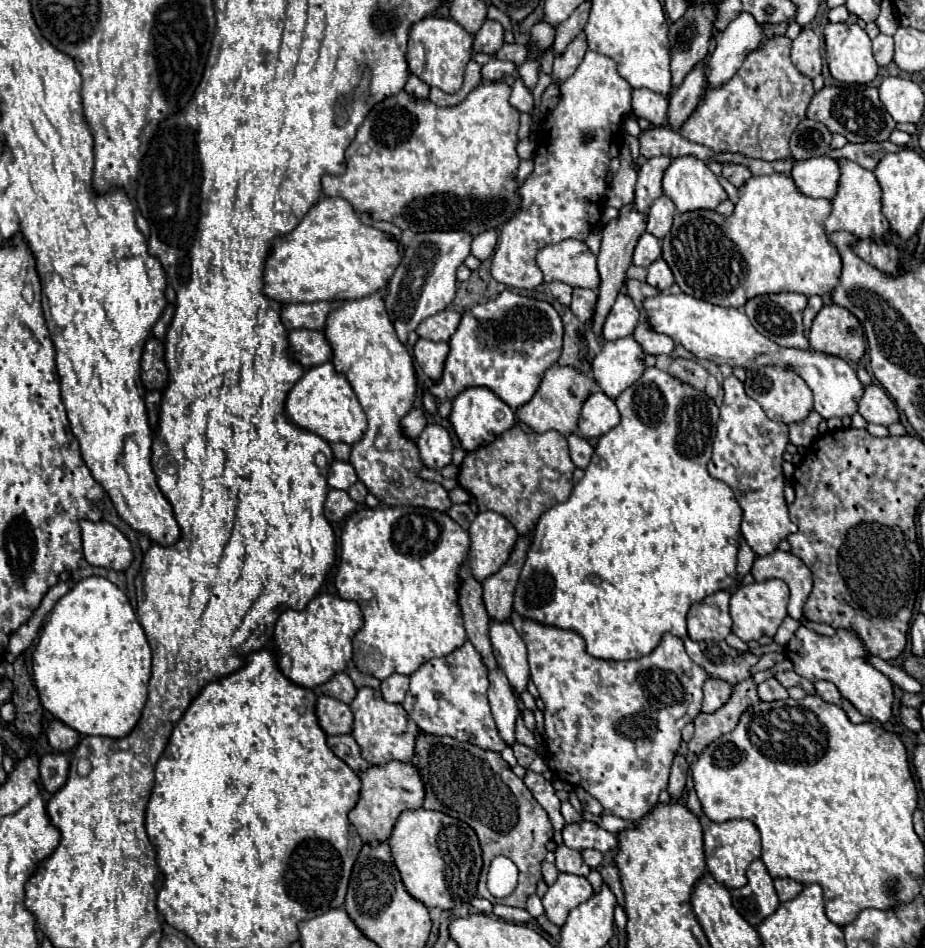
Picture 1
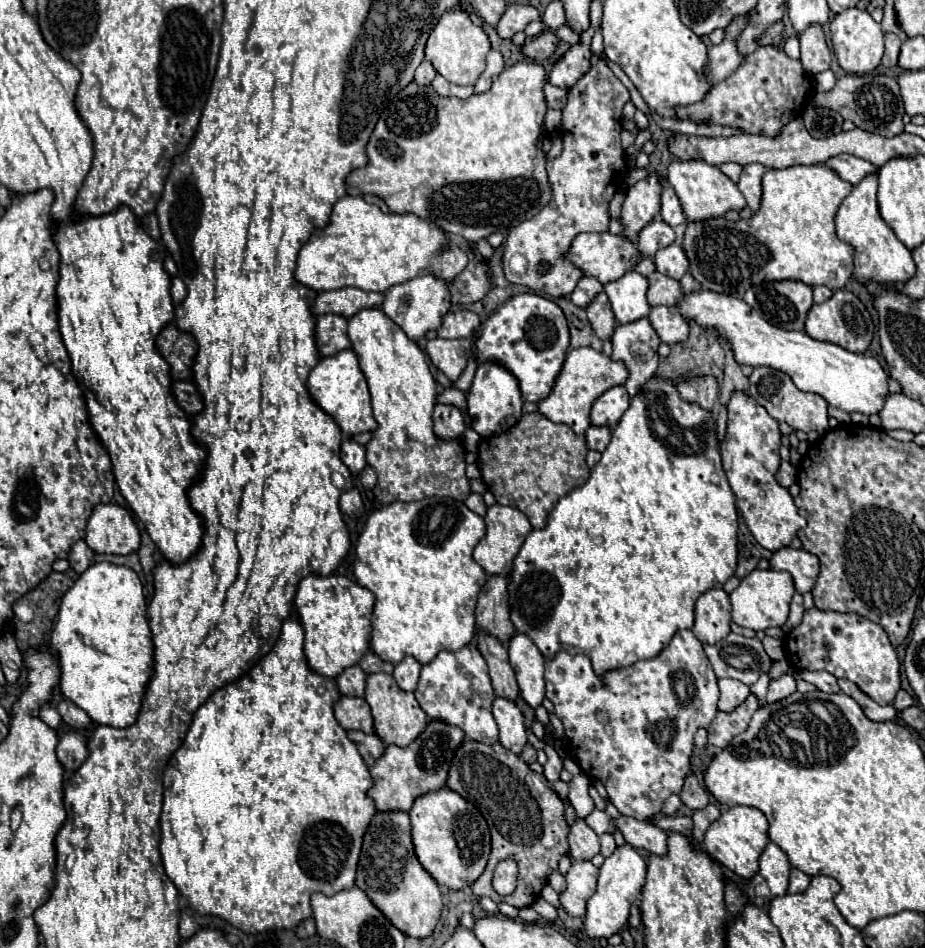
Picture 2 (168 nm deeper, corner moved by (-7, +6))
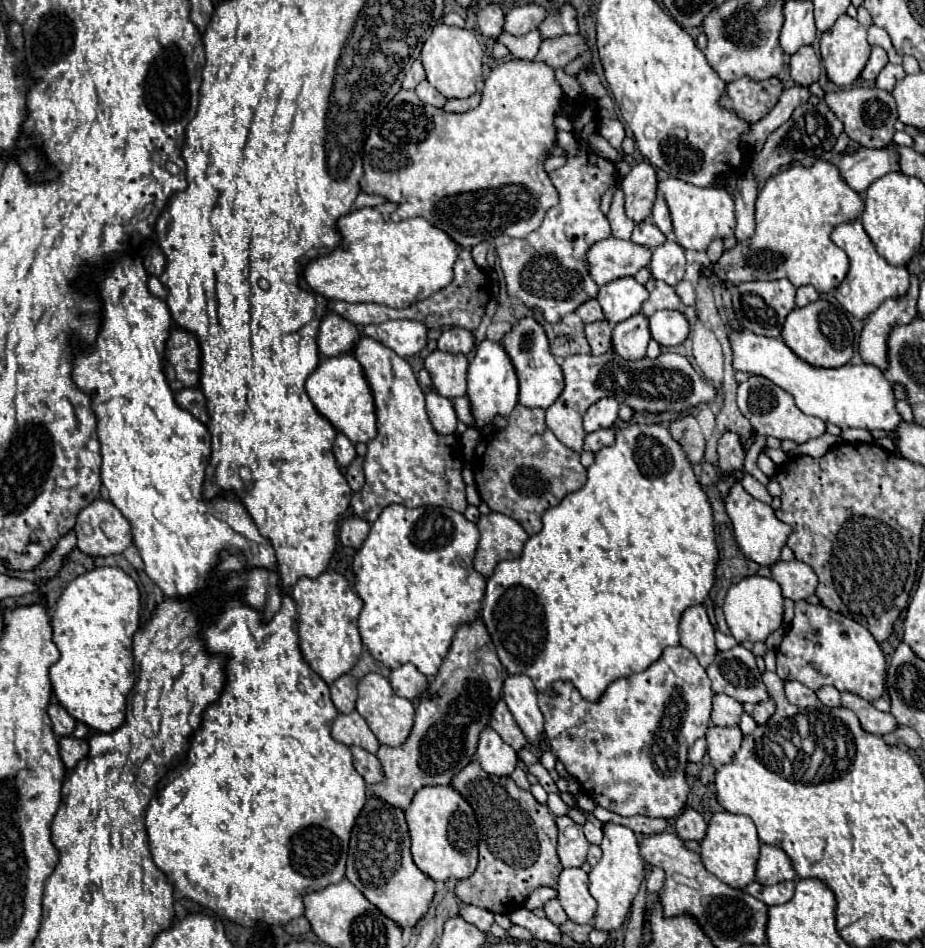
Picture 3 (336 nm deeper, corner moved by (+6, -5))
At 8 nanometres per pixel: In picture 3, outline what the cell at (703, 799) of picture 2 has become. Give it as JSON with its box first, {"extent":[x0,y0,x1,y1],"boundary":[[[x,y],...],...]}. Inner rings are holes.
{"extent":[676,807,708,841],"boundary":[[[686,807],[684,813],[676,819],[676,833],[682,841],[702,841],[706,835],[706,829],[708,825],[702,819],[702,815],[690,807]]]}

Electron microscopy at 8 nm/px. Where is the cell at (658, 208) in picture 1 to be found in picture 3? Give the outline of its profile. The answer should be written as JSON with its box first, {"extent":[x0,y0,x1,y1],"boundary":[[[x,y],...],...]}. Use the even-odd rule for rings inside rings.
{"extent":[652,193,672,235],"boundary":[[[658,193],[656,197],[656,203],[654,203],[654,211],[652,211],[652,221],[656,223],[656,227],[668,235],[672,231],[672,221],[670,221],[670,211],[668,211],[668,205],[666,205],[666,199],[662,193]]]}

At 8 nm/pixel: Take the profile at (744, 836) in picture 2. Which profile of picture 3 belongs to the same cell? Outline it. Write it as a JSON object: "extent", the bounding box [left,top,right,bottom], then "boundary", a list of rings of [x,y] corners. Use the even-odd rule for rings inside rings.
{"extent":[700,811,760,887],"boundary":[[[728,811],[714,813],[708,823],[708,833],[700,843],[704,867],[730,887],[746,887],[756,879],[756,861],[760,855],[760,839],[754,821],[748,815],[734,815]]]}

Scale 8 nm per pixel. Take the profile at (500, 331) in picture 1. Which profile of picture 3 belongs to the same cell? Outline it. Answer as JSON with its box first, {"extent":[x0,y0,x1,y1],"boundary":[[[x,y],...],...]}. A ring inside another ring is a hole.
{"extent":[502,317,564,409],"boundary":[[[524,317],[518,321],[518,325],[512,327],[512,333],[508,333],[502,339],[502,345],[506,347],[510,359],[514,359],[514,367],[518,371],[520,403],[526,407],[542,407],[542,409],[550,407],[564,389],[564,375],[562,375],[560,365],[554,361],[550,353],[544,329],[532,317]]]}

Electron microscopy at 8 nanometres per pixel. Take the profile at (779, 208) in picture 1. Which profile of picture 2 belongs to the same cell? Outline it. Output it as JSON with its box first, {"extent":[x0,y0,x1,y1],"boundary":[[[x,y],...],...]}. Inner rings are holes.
{"extent":[681,164,853,294],"boundary":[[[821,164],[767,170],[763,174],[761,206],[749,220],[741,218],[733,222],[721,216],[701,222],[687,222],[681,248],[689,260],[689,272],[705,290],[721,294],[745,294],[751,286],[779,280],[799,280],[811,288],[827,286],[831,290],[841,290],[853,274],[853,248],[837,238],[833,218],[851,188],[851,184],[843,182],[835,176],[835,172]]]}

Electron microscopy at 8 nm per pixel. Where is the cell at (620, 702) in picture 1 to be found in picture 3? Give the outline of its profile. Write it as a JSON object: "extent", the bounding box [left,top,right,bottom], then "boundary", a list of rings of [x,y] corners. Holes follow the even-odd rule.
{"extent":[550,645,712,819],"boundary":[[[682,645],[678,647],[668,647],[662,657],[652,663],[646,671],[642,673],[634,673],[630,677],[618,679],[614,681],[606,693],[602,695],[600,701],[592,703],[592,701],[584,701],[580,697],[580,693],[570,685],[570,683],[554,683],[554,743],[550,743],[550,749],[554,753],[554,757],[564,765],[564,769],[582,785],[582,789],[588,791],[588,795],[596,801],[596,805],[618,813],[622,817],[632,817],[632,815],[646,815],[646,817],[658,817],[658,819],[672,819],[676,815],[682,813],[684,805],[686,805],[686,797],[688,797],[688,783],[686,783],[686,763],[688,763],[688,749],[690,745],[706,735],[706,729],[710,725],[710,699],[712,699],[712,689],[710,689],[710,679],[706,675],[706,669],[698,663],[698,659]]]}

